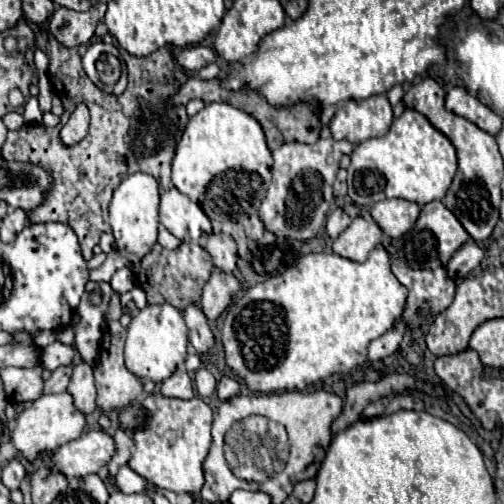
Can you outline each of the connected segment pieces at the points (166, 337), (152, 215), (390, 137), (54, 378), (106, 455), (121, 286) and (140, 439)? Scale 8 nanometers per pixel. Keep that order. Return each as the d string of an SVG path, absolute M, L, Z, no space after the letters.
M149 304L133 316L125 340L125 366L139 378L153 382L167 380L187 358L187 326L183 314L171 304Z
M137 172L127 176L113 192L109 204L109 224L113 228L115 244L121 256L125 256L131 264L139 264L141 258L151 252L153 244L157 242L157 228L159 228L159 190L157 180L149 174Z
M407 108L393 120L385 136L357 144L347 172L349 198L361 208L371 208L385 198L405 198L423 206L431 200L445 198L445 192L457 172L457 156L453 144L439 130L435 130L423 114Z
M75 354L75 358L73 358L73 364L71 366L61 366L61 368L57 368L53 374L51 374L51 378L45 382L45 394L57 394L57 392L63 392L65 388L67 388L67 384L69 384L69 378L71 378L71 370L73 370L73 366L75 364L79 364L79 356Z
M89 430L85 434L81 434L79 438L63 444L61 448L57 448L51 456L51 468L57 472L63 472L67 478L83 478L87 474L97 472L101 466L105 466L111 458L115 456L115 440L109 432L105 430Z
M129 268L117 270L117 272L113 274L113 278L111 278L111 286L113 286L113 290L119 292L119 294L125 294L127 290L131 290L131 288L135 286L135 284L133 284L133 274L131 274L131 270L129 270Z
M143 394L119 414L119 426L135 440L135 452L129 466L157 488L187 492L197 498L201 486L205 484L201 466L211 446L211 422L213 412L199 396L179 400L161 394Z

